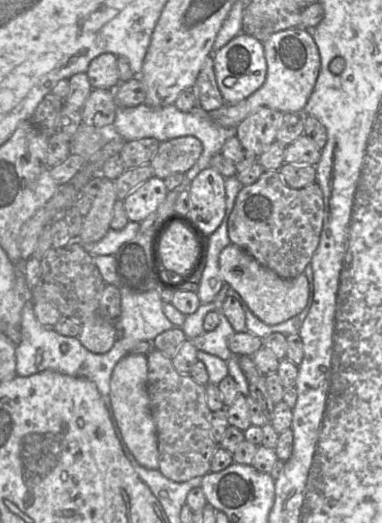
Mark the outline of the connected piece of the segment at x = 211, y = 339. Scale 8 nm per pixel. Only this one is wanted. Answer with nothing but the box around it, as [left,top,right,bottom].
[191,311,236,361]

